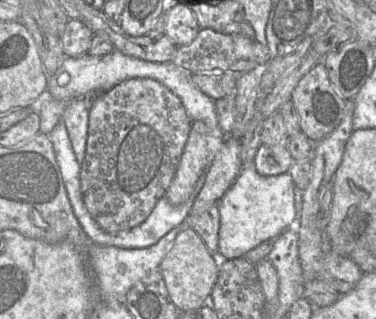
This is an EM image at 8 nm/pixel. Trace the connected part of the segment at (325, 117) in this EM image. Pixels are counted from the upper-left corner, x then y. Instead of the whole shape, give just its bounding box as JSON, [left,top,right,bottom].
[290,62,345,143]

